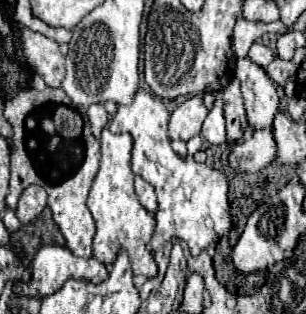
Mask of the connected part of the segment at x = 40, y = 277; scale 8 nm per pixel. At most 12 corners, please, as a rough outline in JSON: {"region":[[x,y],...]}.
{"region":[[42,246],[30,290],[50,296],[68,278],[100,284],[108,270],[62,246]]}

